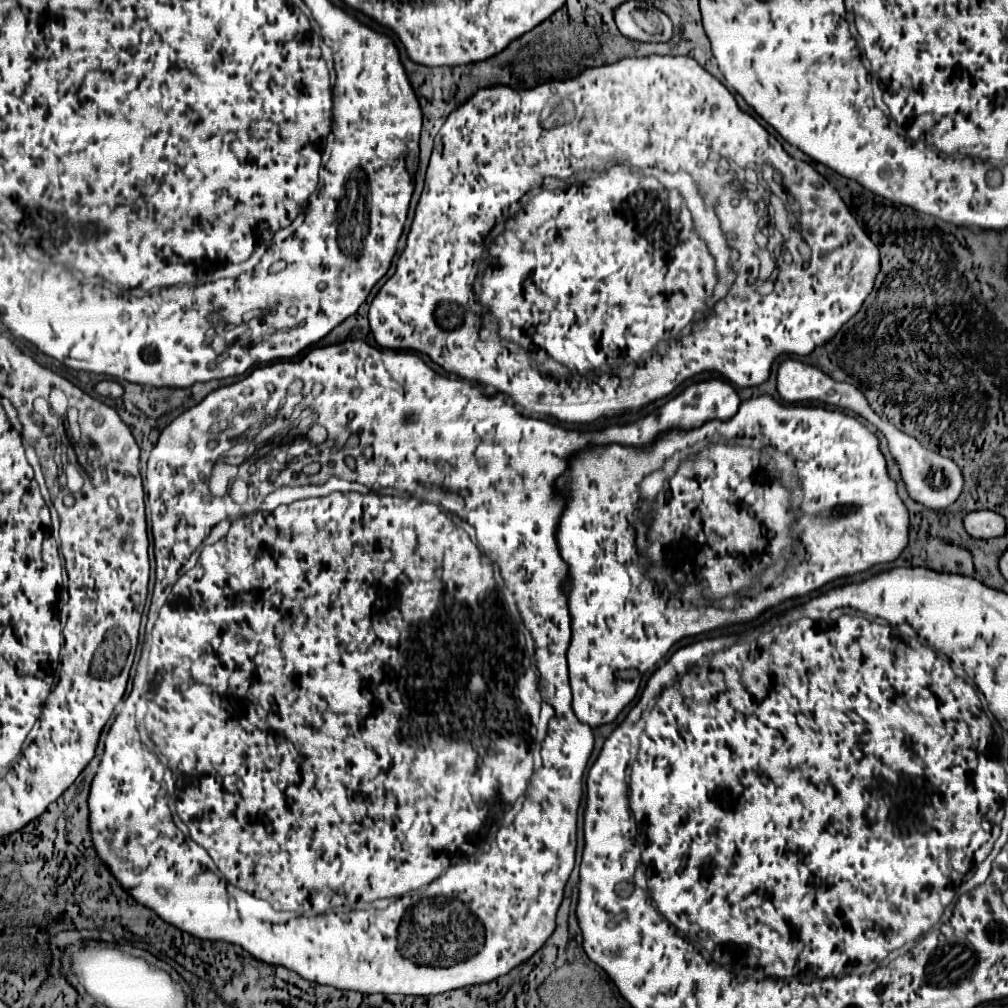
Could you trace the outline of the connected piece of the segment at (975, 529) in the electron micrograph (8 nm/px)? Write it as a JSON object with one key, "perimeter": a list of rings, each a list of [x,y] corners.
{"perimeter":[[[992,511],[966,513],[962,523],[964,523],[964,529],[968,535],[980,537],[980,539],[998,537],[998,535],[1004,535],[1004,531],[1006,531],[1004,517],[1000,517],[998,513],[992,513]]]}

